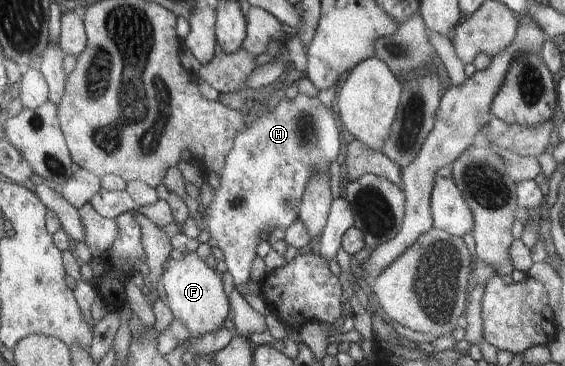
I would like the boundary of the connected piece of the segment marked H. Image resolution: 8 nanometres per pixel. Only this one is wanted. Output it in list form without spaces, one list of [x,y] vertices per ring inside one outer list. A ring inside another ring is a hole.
[[[298,94],[294,100],[286,100],[284,97],[278,102],[278,105],[272,112],[269,112],[265,108],[257,108],[256,110],[253,110],[251,118],[251,123],[246,125],[243,130],[236,132],[236,135],[233,137],[232,148],[229,149],[229,152],[225,157],[225,166],[220,174],[220,186],[216,188],[214,199],[210,202],[210,206],[202,210],[202,219],[204,222],[202,227],[206,227],[208,234],[210,234],[210,239],[214,240],[214,242],[218,244],[218,248],[224,253],[224,261],[228,267],[227,272],[232,275],[236,287],[239,285],[246,285],[251,280],[251,267],[254,259],[257,257],[257,247],[263,240],[263,237],[267,233],[271,234],[277,228],[288,229],[298,219],[297,213],[299,212],[301,199],[312,178],[316,174],[320,177],[330,178],[330,166],[332,166],[334,162],[337,162],[338,155],[340,154],[340,130],[338,130],[338,126],[336,126],[337,122],[334,119],[334,116],[328,111],[328,108],[323,106],[322,102],[320,102],[317,97],[308,98],[308,96],[304,96],[304,94]]]

